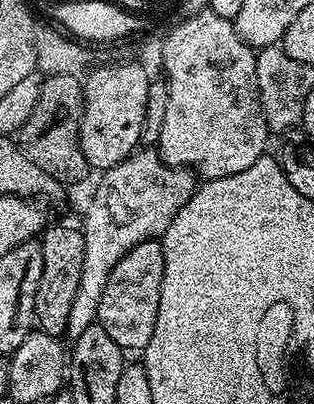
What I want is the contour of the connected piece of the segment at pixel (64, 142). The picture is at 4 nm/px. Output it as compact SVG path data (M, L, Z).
M48 75L43 81L43 93L39 95L39 108L43 112L43 137L32 148L26 149L27 156L35 165L41 166L45 174L64 186L79 184L89 175L87 160L79 145L79 123L83 117L83 93L77 87L74 76Z

